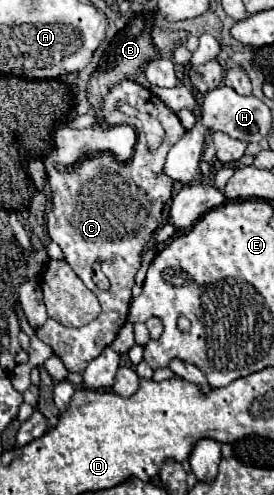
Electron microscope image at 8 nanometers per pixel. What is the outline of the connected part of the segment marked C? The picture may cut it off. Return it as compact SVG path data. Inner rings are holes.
M123 80L117 84L103 102L101 122L107 124L131 124L133 128L141 126L139 120L127 118L117 104L131 104L139 112L147 112L165 128L165 140L159 148L149 150L145 138L139 138L135 146L135 154L129 162L117 162L111 154L99 154L97 158L85 158L73 170L59 170L53 168L51 162L45 162L47 180L51 184L51 198L53 206L47 212L47 232L53 242L61 246L69 266L73 272L85 282L85 286L101 300L101 312L105 318L97 318L87 326L81 328L67 328L55 320L47 320L35 334L49 344L55 354L61 358L69 372L79 372L87 368L91 360L95 360L117 336L121 326L127 320L129 302L131 302L131 288L135 284L135 274L141 266L141 254L145 244L149 242L153 230L163 222L163 208L171 198L173 180L163 174L163 164L169 148L181 140L185 134L183 124L179 122L177 114L169 110L155 94L147 88L139 86L137 82ZM101 260L103 272L111 282L109 292L101 292L91 280L91 264Z

